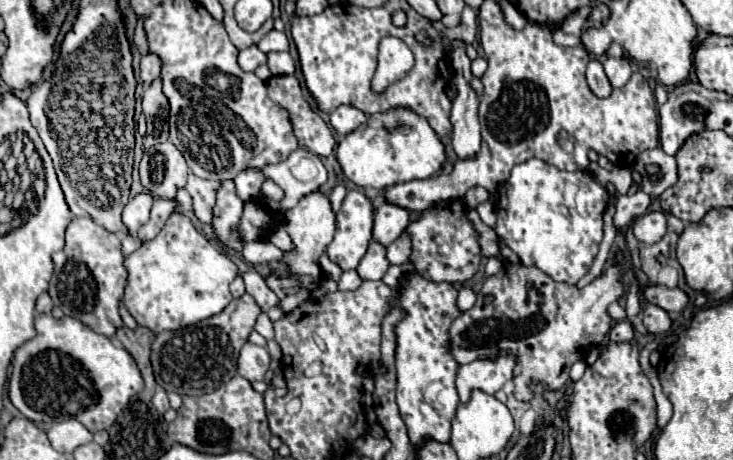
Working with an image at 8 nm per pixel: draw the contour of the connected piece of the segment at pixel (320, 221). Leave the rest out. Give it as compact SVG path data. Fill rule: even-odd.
M316 190L312 194L304 196L292 210L286 212L284 228L286 228L286 232L290 234L290 238L292 238L294 246L296 246L294 252L284 254L284 260L286 260L288 268L290 268L290 274L296 274L296 276L310 274L310 276L314 276L314 280L320 280L322 270L320 270L320 266L316 262L318 262L318 256L332 242L334 232L336 232L336 214L332 210L330 196L326 192L322 192L322 190Z

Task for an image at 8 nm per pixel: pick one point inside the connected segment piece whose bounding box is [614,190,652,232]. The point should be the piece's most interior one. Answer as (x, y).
(627, 207)

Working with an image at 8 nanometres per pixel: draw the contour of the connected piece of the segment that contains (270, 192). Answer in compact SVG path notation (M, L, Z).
M266 179L261 187L261 191L268 197L276 201L281 201L284 197L282 189L272 180Z

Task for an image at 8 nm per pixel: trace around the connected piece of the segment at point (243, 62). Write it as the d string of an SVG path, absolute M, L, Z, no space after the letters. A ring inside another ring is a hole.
M256 46L254 48L246 48L238 54L238 66L244 70L244 72L254 72L256 66L264 64L266 62L266 54L262 54Z

